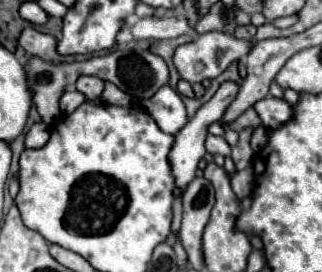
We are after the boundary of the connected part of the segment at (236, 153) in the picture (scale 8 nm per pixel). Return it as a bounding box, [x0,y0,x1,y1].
[232,127,255,171]

